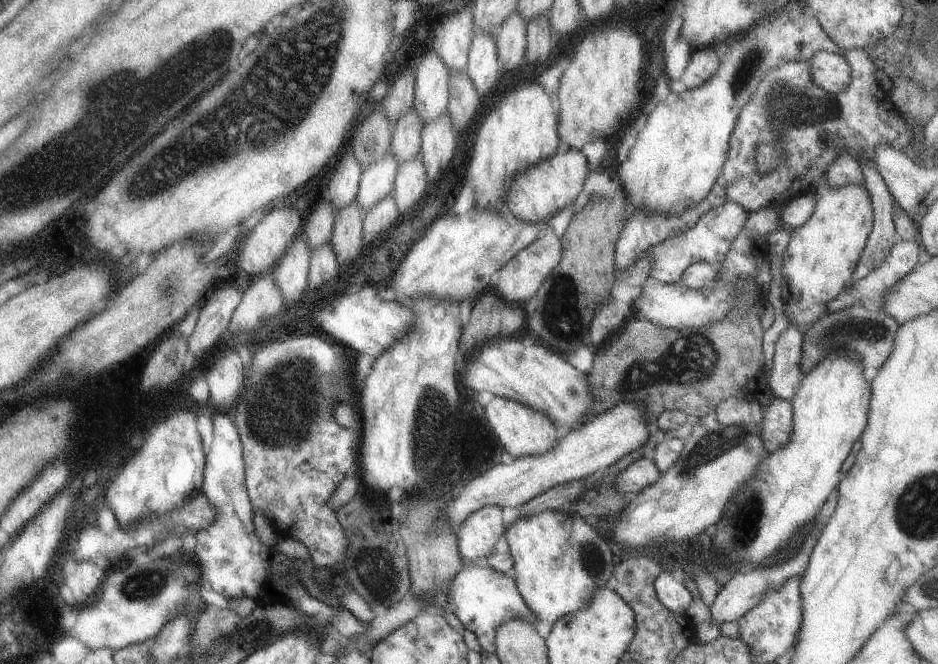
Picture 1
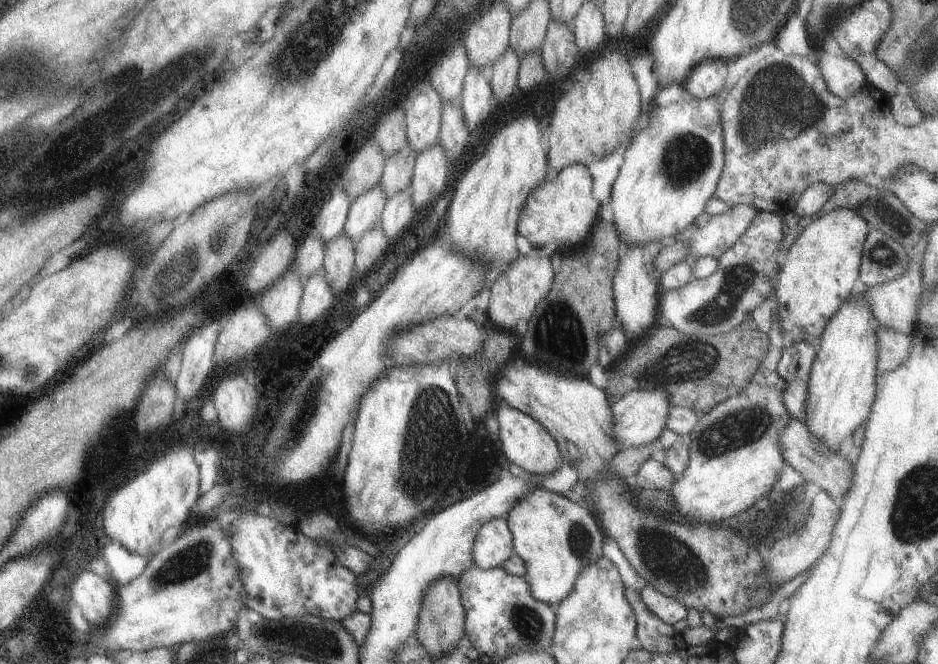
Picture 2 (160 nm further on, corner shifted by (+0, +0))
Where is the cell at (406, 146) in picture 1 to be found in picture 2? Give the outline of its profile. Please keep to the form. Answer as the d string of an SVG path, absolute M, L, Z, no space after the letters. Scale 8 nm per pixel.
M406 144L390 157L385 158L379 186L386 200L395 193L408 188L416 156Z

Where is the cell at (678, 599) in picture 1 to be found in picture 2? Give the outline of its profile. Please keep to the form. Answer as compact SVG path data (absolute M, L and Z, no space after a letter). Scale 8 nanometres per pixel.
M647 584L639 592L644 607L664 623L673 625L677 620L686 618L687 609L676 600L657 592Z

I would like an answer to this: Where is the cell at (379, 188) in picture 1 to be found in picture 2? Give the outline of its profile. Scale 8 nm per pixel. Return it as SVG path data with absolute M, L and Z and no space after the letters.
M379 182L356 196L350 202L342 233L355 244L365 231L378 224L385 203Z

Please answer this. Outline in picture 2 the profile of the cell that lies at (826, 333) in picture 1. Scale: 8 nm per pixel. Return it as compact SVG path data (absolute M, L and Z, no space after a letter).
M876 322L878 328L878 359L876 372L888 373L906 360L910 351L908 336L888 331Z

